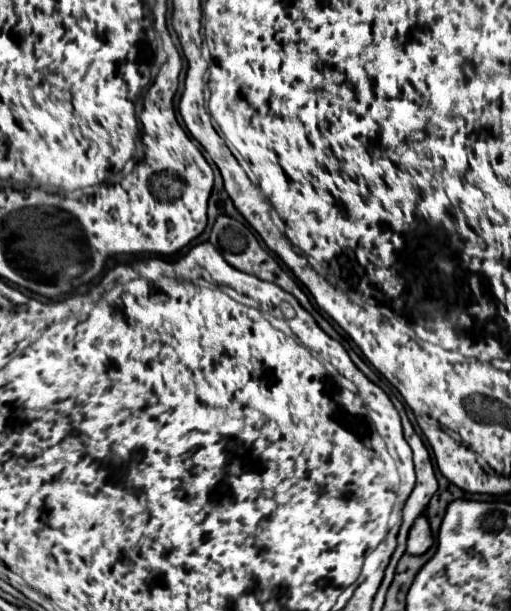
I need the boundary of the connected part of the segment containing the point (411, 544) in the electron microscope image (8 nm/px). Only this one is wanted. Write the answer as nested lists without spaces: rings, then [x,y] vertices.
[[[421,514],[415,524],[409,530],[409,538],[407,538],[407,552],[409,554],[423,554],[429,546],[433,544],[433,536],[431,536],[431,528],[427,518]]]

